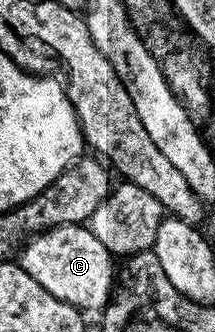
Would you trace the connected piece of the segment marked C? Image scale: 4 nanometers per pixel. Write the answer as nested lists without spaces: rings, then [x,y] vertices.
[[[80,223],[53,227],[27,239],[16,262],[24,269],[24,273],[28,273],[28,277],[32,277],[32,281],[40,281],[42,288],[48,293],[52,293],[52,297],[65,303],[71,303],[73,307],[83,313],[101,312],[102,308],[109,303],[111,295],[114,294],[116,286],[115,256],[111,255],[108,249],[104,249],[100,237],[96,237],[96,233],[92,233],[89,226]]]

